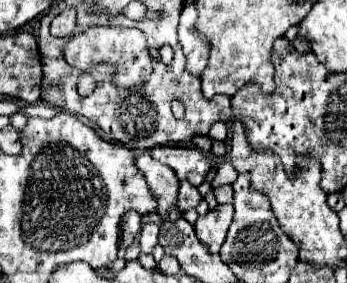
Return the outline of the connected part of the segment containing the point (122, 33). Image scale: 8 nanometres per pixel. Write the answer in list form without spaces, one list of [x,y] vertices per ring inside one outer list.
[[[101,25],[101,27],[89,27],[79,37],[85,41],[83,49],[81,49],[81,43],[77,43],[79,41],[77,37],[71,37],[63,49],[69,65],[73,65],[81,71],[89,71],[91,67],[97,67],[97,65],[111,65],[113,67],[113,85],[117,89],[123,89],[123,91],[129,91],[129,89],[143,85],[143,81],[151,75],[153,59],[151,59],[151,53],[147,49],[145,33],[141,29],[109,27],[109,25],[103,27]]]

